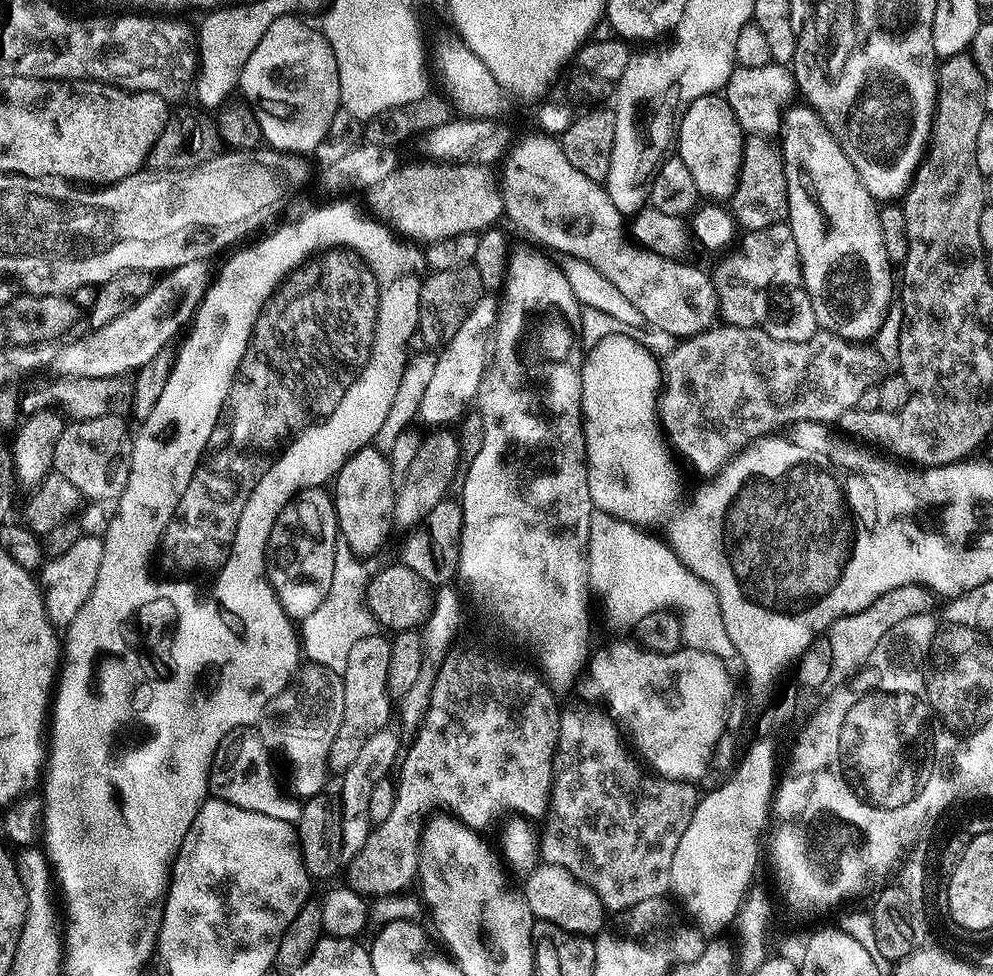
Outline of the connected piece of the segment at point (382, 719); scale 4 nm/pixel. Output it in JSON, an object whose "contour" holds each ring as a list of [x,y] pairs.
{"contour":[[[373,634],[354,642],[350,654],[346,658],[346,670],[342,674],[344,681],[344,721],[338,726],[338,734],[334,734],[334,742],[330,746],[328,767],[333,773],[342,774],[358,758],[362,746],[370,742],[376,732],[389,727],[388,715],[392,712],[393,697],[388,694],[386,669],[390,666],[390,640],[386,635]]]}

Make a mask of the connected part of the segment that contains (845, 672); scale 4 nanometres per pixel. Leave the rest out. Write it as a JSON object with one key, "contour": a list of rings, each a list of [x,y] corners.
{"contour":[[[921,584],[898,586],[882,594],[882,598],[866,606],[866,610],[858,610],[854,614],[838,618],[838,622],[834,622],[826,633],[830,646],[834,650],[834,666],[830,666],[828,684],[839,686],[845,683],[857,669],[868,663],[868,655],[872,653],[874,646],[878,646],[878,642],[882,642],[882,638],[886,638],[888,632],[894,630],[894,626],[898,626],[898,622],[914,618],[923,612],[933,611],[932,600],[934,601],[933,593]]]}

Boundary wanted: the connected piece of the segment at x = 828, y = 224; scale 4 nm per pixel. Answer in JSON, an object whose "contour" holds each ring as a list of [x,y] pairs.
{"contour":[[[801,106],[801,108],[796,107],[789,107],[784,116],[782,126],[784,144],[782,143],[782,151],[784,154],[784,169],[786,170],[786,186],[788,187],[788,215],[786,222],[792,227],[794,242],[798,242],[802,287],[810,294],[810,302],[814,302],[816,323],[821,329],[833,332],[835,336],[841,336],[843,340],[868,342],[875,337],[876,332],[882,326],[888,306],[894,300],[894,276],[892,280],[894,265],[888,260],[886,247],[883,246],[882,227],[879,225],[880,213],[878,211],[878,204],[877,201],[873,200],[870,193],[868,193],[866,186],[862,186],[862,182],[858,178],[858,174],[854,170],[850,158],[846,158],[842,146],[838,146],[838,142],[830,134],[830,130],[822,122],[820,115],[813,108],[807,106]]]}

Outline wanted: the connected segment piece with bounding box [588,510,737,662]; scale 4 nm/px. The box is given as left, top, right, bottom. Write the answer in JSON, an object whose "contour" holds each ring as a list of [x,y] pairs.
{"contour":[[[593,511],[588,535],[588,582],[591,591],[600,595],[604,616],[614,627],[632,630],[638,622],[642,622],[642,618],[646,618],[646,614],[674,610],[680,618],[682,641],[687,647],[709,652],[725,662],[737,659],[734,642],[730,642],[730,634],[726,634],[726,622],[722,622],[722,606],[718,606],[714,590],[702,582],[702,578],[695,576],[659,535],[638,528],[635,524],[627,524],[605,512]]]}

